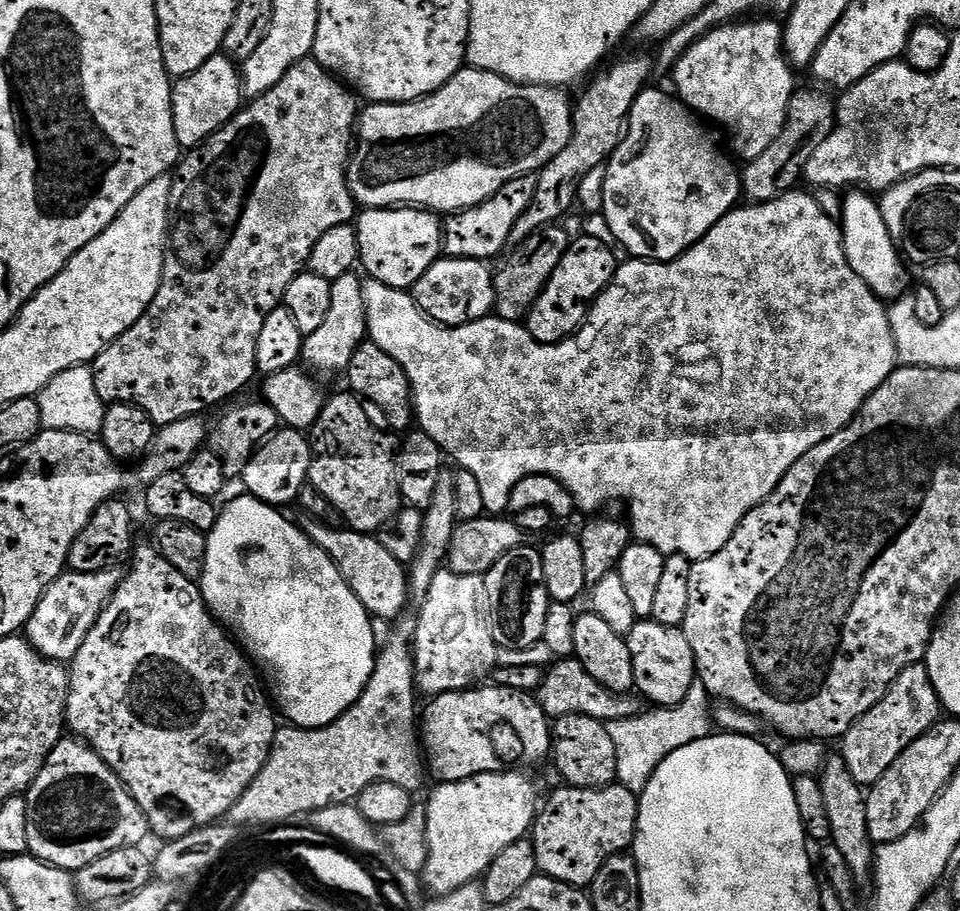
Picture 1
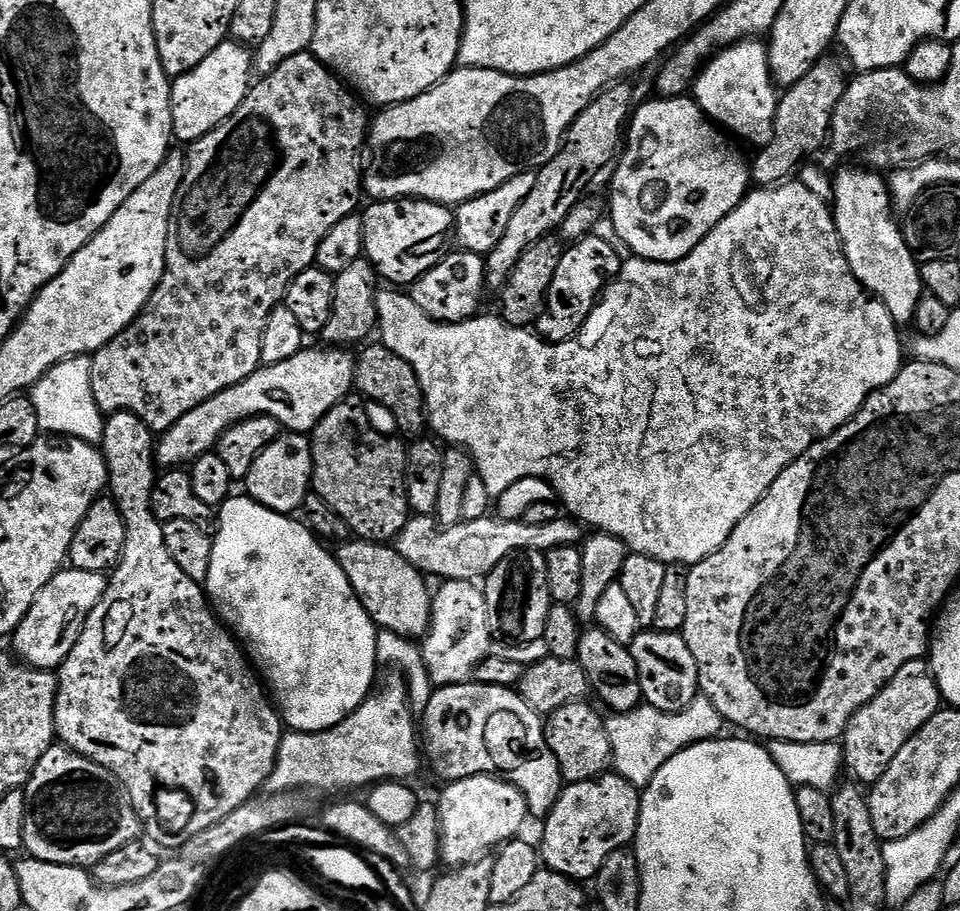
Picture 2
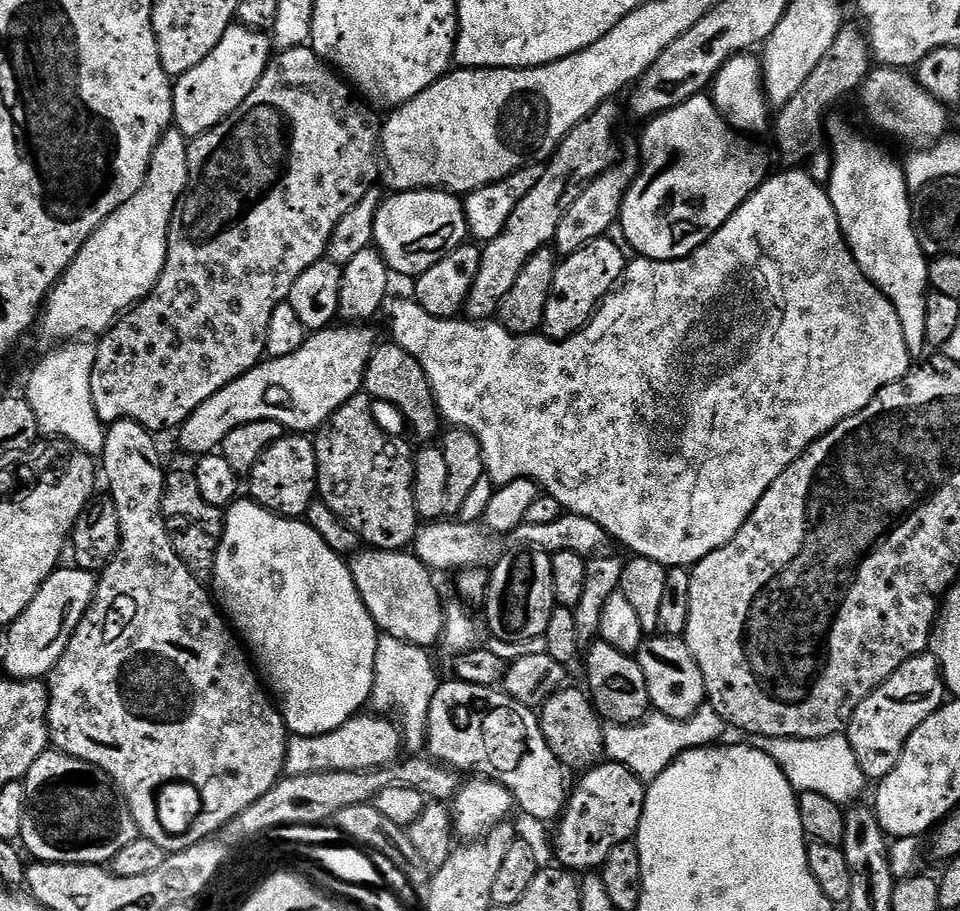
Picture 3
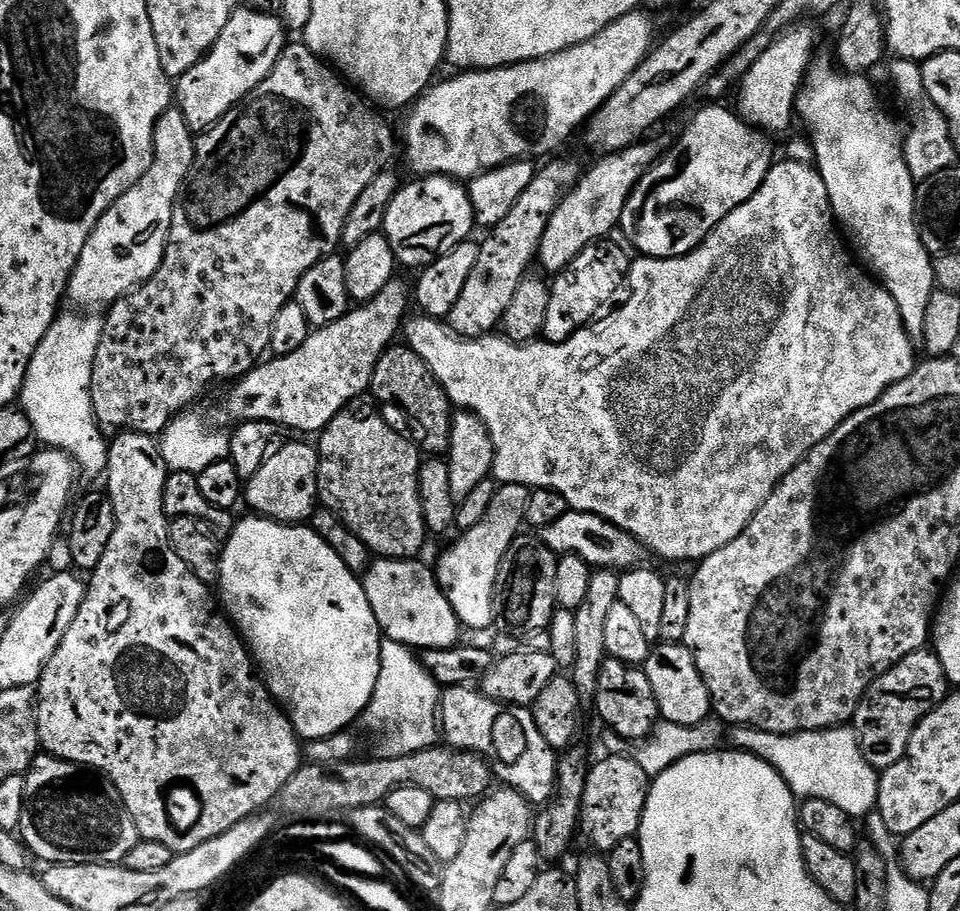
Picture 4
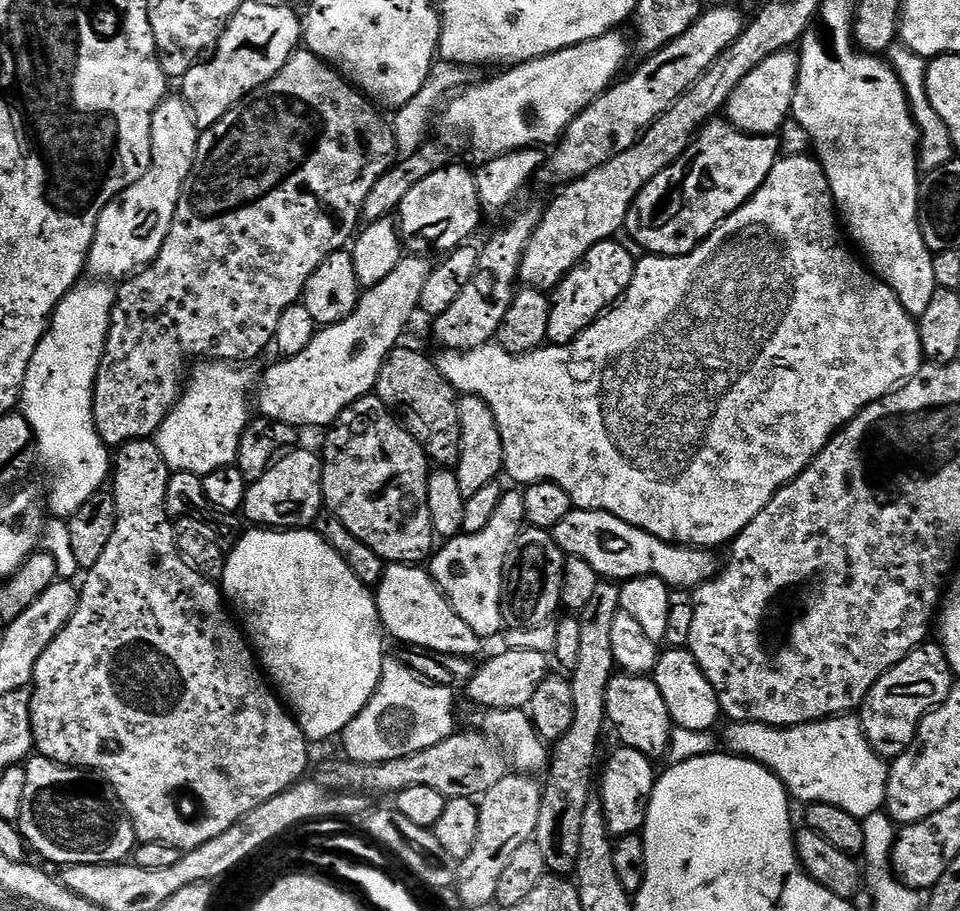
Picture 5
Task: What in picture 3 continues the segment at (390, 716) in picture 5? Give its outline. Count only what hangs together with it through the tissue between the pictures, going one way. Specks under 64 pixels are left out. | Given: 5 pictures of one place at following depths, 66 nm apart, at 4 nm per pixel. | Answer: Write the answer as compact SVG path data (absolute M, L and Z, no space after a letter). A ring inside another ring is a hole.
M381 635L376 641L375 678L369 696L369 705L375 713L398 715L397 721L402 729L404 746L407 751L410 749L410 752L421 751L427 745L430 703L442 683L429 655L431 653L427 649L404 643L400 639L394 639L393 636Z

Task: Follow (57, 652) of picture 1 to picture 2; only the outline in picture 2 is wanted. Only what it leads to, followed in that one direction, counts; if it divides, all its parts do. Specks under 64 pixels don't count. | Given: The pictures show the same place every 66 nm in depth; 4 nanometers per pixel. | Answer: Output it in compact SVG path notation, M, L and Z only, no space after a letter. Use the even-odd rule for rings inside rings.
M74 567L57 572L52 581L42 586L26 618L22 618L11 637L15 655L34 668L59 669L70 650L74 650L74 642L78 642L86 618L94 610L94 606L98 606L107 588L108 576L103 572L78 570Z

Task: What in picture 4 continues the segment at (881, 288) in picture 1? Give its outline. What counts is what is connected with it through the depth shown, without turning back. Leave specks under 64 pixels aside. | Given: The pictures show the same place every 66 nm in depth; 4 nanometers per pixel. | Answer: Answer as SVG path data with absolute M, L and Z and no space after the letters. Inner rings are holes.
M813 59L796 98L796 112L808 127L807 135L816 155L814 167L820 173L822 182L826 182L826 194L839 227L850 237L851 247L858 253L859 259L868 260L867 267L874 273L875 279L884 285L890 298L898 302L909 338L920 342L926 305L930 302L930 294L936 288L936 283L932 257L916 229L917 183L912 179L904 157L905 133L902 130L900 132L899 122L886 109L880 108L880 96L867 75L845 74L829 60Z

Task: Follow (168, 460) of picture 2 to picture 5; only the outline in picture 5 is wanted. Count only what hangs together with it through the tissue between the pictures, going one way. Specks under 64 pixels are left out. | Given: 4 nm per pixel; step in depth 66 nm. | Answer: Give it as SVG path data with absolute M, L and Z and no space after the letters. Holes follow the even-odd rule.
M401 256L390 275L361 295L350 318L321 327L302 354L277 359L277 364L270 365L258 380L254 404L260 407L259 415L266 420L293 424L298 430L324 430L338 419L342 410L369 395L375 389L386 358L403 341L400 339L412 315L417 315L422 289L433 267L429 257Z

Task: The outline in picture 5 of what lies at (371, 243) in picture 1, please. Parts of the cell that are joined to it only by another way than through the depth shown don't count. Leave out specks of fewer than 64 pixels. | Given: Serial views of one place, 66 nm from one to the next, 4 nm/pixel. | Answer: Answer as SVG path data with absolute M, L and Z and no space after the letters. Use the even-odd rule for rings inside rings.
M453 162L448 167L422 178L406 198L402 198L398 209L400 243L409 253L431 257L432 252L447 254L461 247L476 232L482 213L478 202L478 186L471 171L459 168Z

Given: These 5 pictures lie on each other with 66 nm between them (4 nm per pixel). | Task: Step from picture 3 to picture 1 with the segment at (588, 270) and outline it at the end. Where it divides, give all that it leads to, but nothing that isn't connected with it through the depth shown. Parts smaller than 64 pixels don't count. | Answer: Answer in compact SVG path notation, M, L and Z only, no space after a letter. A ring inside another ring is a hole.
M577 235L562 262L558 262L558 270L554 270L550 282L528 312L526 327L531 336L543 344L561 344L568 337L575 336L584 327L596 299L612 283L617 267L611 247L597 238Z

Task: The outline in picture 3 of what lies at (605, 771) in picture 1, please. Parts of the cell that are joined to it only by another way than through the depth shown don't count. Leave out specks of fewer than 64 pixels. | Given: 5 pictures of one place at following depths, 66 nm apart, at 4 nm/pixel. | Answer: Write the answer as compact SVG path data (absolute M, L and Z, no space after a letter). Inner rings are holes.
M565 686L555 692L538 710L539 724L546 743L560 763L567 769L590 769L604 756L603 721L591 702L591 697L580 687Z

